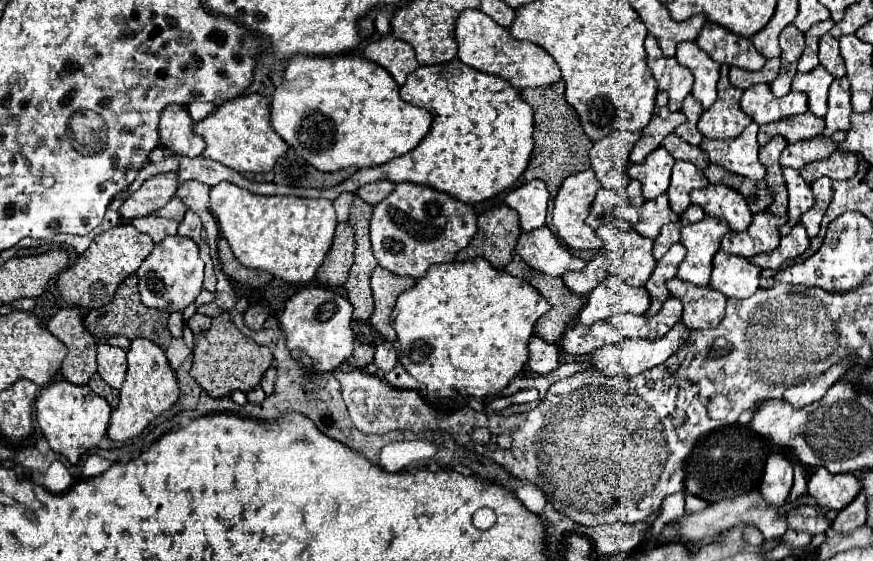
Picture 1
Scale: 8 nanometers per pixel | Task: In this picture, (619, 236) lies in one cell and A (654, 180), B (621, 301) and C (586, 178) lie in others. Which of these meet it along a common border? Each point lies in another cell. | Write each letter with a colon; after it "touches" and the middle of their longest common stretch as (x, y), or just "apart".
A: apart
B: touches (628, 283)
C: touches (599, 237)

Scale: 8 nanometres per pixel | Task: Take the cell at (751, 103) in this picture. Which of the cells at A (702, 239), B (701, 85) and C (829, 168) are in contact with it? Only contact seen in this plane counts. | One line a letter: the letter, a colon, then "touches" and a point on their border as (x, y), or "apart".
A: apart
B: apart
C: apart

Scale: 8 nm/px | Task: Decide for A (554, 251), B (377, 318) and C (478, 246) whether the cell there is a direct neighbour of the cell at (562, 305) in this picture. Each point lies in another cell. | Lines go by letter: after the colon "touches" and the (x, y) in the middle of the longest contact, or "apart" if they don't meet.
A: touches (535, 269)
B: apart
C: touches (508, 261)

